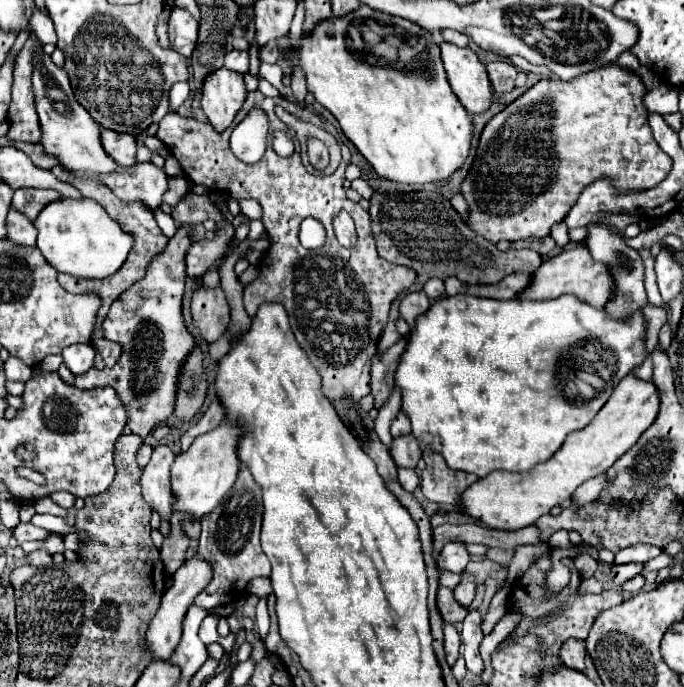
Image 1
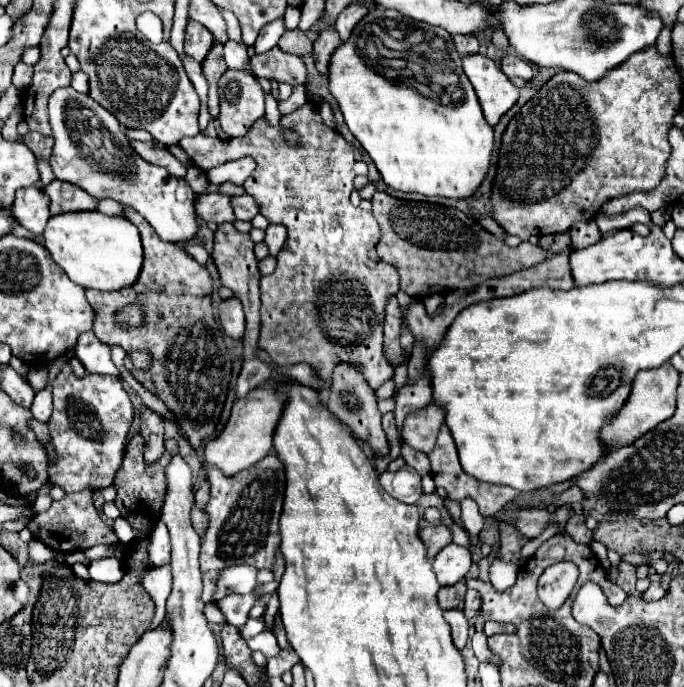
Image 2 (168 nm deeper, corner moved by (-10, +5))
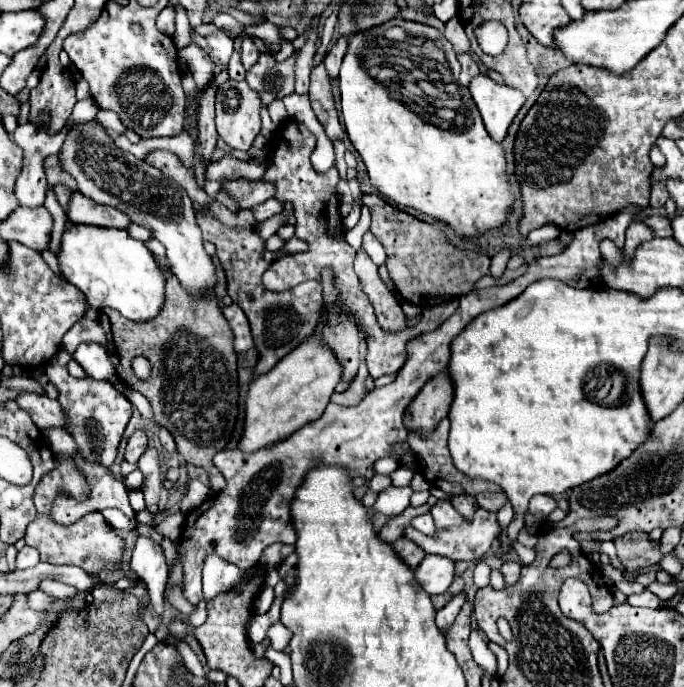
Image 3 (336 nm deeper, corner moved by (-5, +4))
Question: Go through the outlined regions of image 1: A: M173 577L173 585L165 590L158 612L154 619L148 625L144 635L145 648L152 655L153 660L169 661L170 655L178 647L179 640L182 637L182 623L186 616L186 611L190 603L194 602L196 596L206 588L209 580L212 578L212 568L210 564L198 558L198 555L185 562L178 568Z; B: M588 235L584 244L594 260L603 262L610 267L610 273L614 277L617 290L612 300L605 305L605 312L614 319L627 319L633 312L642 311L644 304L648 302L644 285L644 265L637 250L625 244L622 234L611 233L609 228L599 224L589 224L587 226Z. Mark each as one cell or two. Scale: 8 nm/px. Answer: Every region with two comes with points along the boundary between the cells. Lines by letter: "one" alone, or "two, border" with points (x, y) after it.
A: one
B: one

